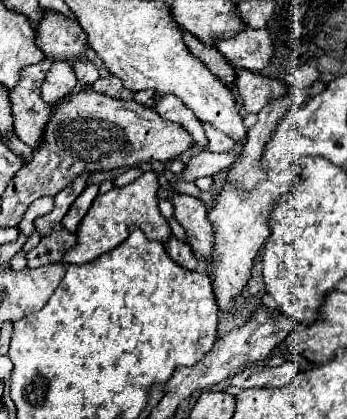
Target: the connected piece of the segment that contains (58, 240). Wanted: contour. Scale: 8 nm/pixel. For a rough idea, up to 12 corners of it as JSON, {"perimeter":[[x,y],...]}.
{"perimeter":[[60,224],[26,254],[28,266],[62,262],[76,234]]}

